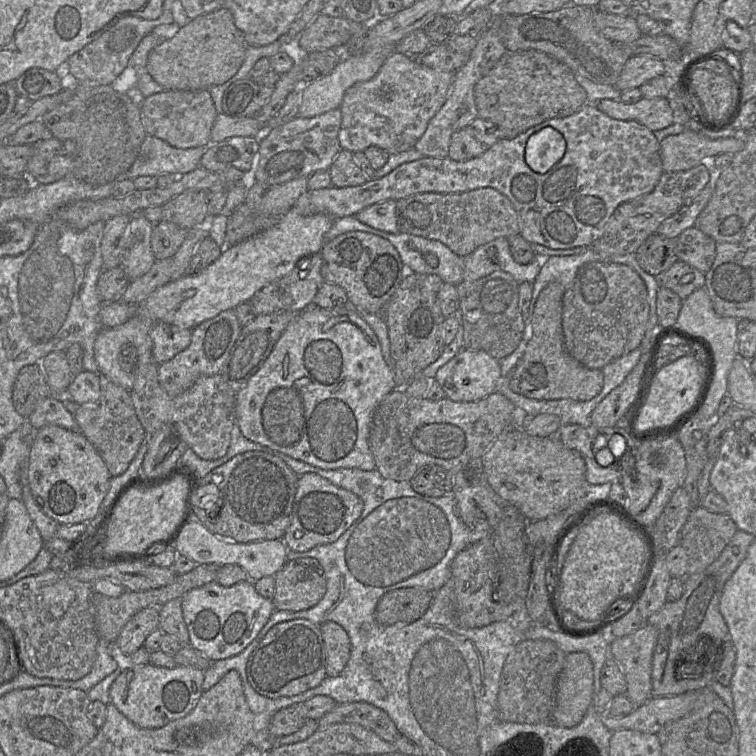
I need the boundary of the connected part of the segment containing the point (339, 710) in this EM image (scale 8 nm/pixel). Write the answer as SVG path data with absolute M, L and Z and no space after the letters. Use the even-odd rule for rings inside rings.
M367 702L337 703L317 722L317 729L323 729L336 723L358 724L391 743L394 743L401 735L385 711Z

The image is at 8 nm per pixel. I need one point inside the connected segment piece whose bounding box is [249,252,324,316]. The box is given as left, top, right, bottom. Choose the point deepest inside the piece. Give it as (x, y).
(294, 292)

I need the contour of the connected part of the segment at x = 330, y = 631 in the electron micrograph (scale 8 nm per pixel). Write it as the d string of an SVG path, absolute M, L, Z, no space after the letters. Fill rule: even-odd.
M327 621L320 625L325 646L326 675L338 676L345 668L351 652L351 643L346 631L337 623Z

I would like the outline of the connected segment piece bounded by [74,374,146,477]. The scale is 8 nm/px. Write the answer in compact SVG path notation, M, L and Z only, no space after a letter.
M103 374L100 378L100 398L93 403L79 405L74 415L80 432L101 455L112 477L123 474L135 457L146 431L139 421L130 391L116 385Z

